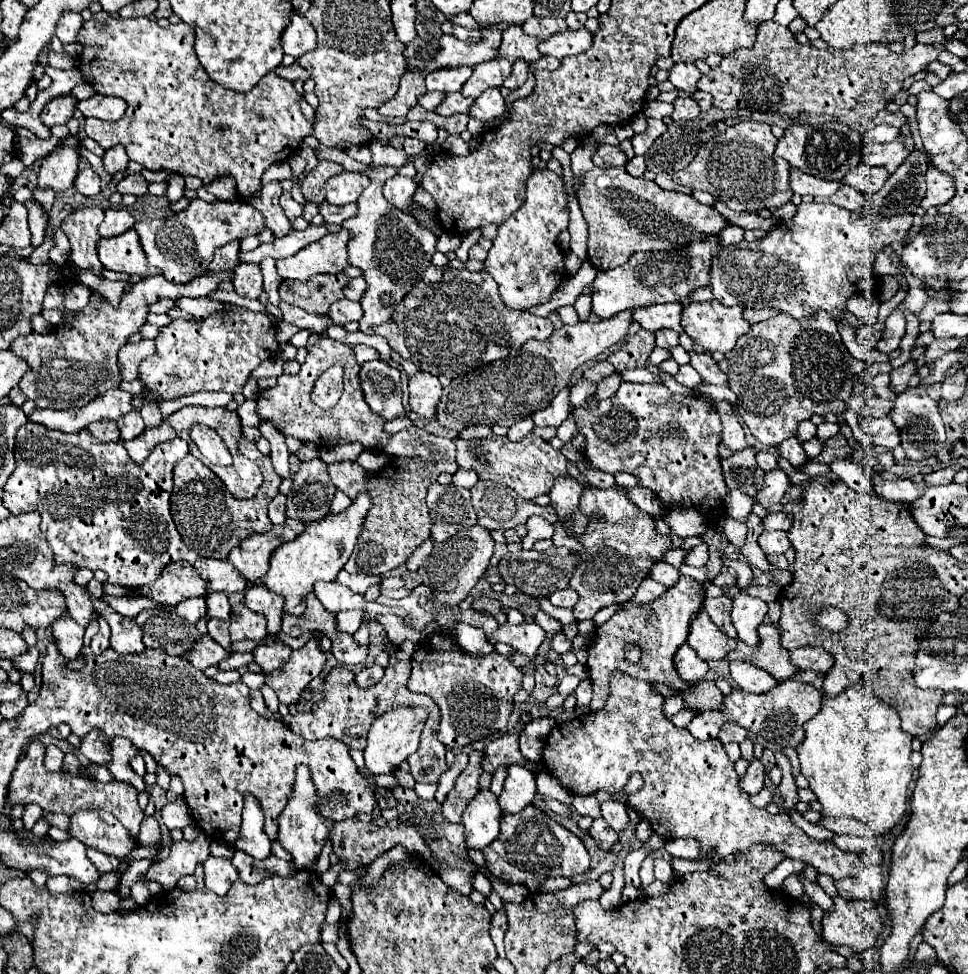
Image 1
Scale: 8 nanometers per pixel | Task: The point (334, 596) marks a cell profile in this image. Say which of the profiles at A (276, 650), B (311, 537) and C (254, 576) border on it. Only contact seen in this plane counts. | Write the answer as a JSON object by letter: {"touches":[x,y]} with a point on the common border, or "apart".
{"A":"apart","B":{"touches":[322,581]},"C":"apart"}

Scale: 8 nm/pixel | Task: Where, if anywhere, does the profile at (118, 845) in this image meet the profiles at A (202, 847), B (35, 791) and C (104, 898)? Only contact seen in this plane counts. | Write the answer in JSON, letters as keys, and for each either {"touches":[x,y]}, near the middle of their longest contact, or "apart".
{"A":"apart","B":{"touches":[112,815]},"C":"apart"}

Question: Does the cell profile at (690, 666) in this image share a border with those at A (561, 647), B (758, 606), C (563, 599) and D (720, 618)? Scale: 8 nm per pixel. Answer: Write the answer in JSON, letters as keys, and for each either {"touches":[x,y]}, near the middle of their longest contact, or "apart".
{"A":"apart","B":"apart","C":"apart","D":"apart"}

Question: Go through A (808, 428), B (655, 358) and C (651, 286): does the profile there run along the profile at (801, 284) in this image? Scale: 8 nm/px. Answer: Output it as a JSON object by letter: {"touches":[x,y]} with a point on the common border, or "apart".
{"A":"apart","B":"apart","C":{"touches":[711,265]}}

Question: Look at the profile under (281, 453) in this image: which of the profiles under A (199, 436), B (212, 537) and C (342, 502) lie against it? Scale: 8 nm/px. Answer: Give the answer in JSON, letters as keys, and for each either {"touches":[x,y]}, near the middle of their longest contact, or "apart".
{"A":"apart","B":{"touches":[273,468]},"C":"apart"}

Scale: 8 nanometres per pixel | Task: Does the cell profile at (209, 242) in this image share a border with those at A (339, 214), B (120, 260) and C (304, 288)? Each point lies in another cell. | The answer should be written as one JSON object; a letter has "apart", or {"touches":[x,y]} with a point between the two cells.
{"A":"apart","B":{"touches":[144,252]},"C":"apart"}

